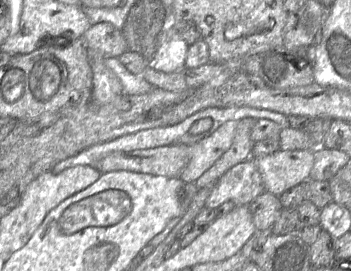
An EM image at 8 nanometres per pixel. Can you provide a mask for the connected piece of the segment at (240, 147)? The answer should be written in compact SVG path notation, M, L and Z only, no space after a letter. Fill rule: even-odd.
M243 118L238 121L230 148L194 182L198 190L213 186L233 166L252 157L254 142L251 139L251 130L256 120Z

